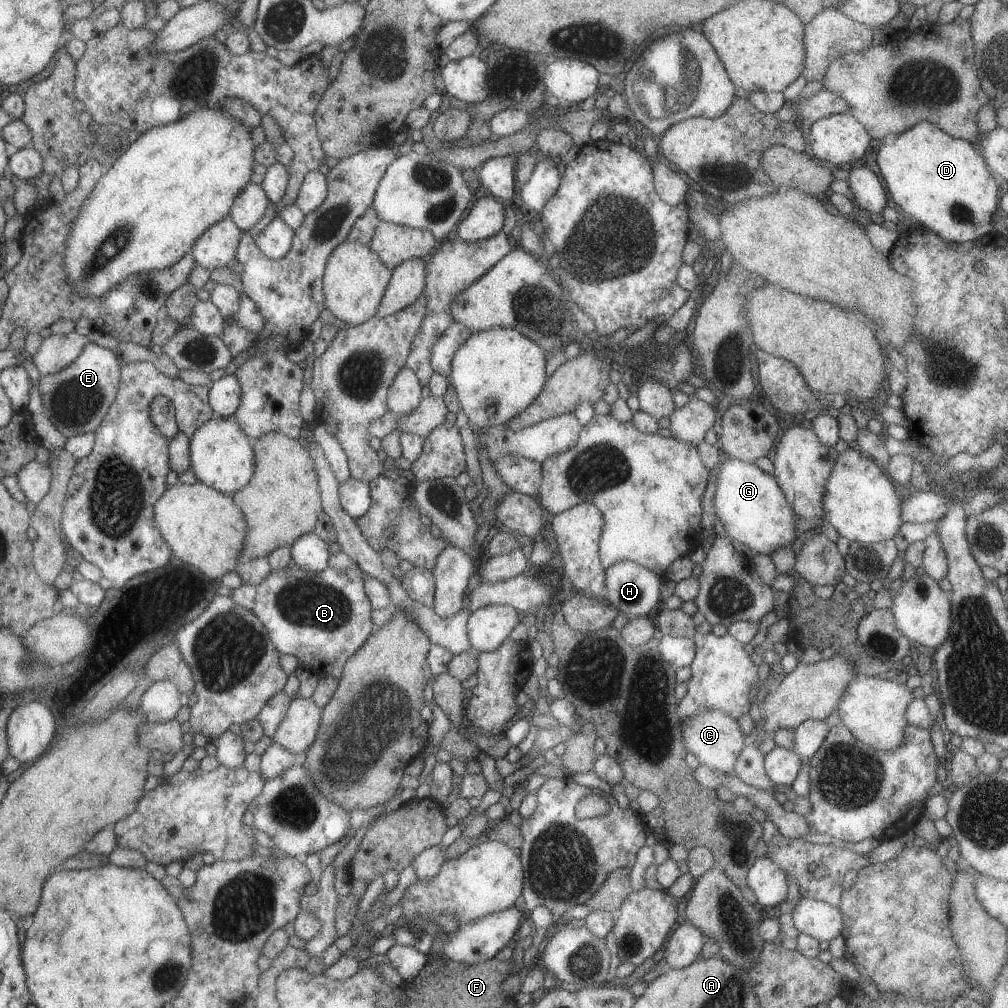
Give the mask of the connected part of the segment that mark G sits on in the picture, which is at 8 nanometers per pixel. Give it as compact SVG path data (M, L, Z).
M725 457L717 472L714 513L724 526L729 540L748 546L752 553L769 555L773 550L791 545L796 538L795 516L775 475L757 468L753 463Z

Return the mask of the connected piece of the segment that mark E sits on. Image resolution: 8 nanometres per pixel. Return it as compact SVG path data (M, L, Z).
M85 343L79 356L59 372L40 376L38 390L43 412L51 424L67 439L69 436L95 432L115 400L121 360L116 351L96 343Z

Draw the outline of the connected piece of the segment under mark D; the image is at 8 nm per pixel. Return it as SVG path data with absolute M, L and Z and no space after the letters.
M921 121L899 133L891 144L882 144L875 162L902 214L912 216L939 238L961 244L994 230L991 218L997 210L999 180L969 141L953 138L934 124Z

